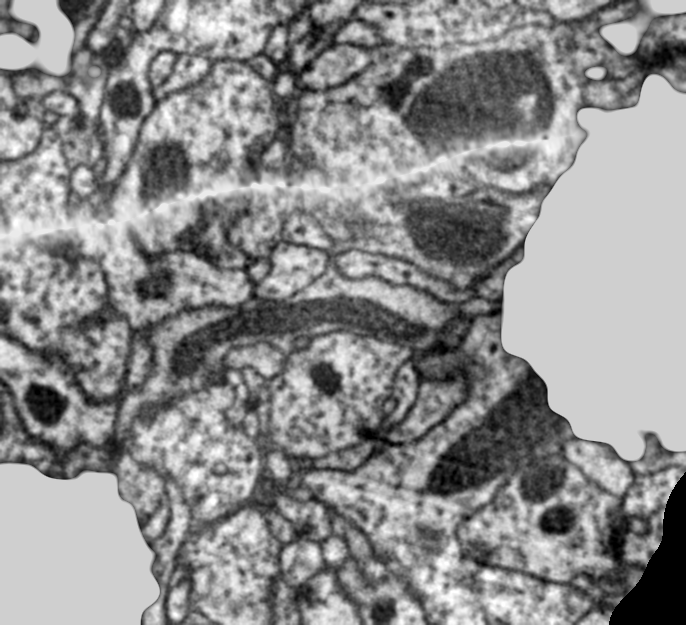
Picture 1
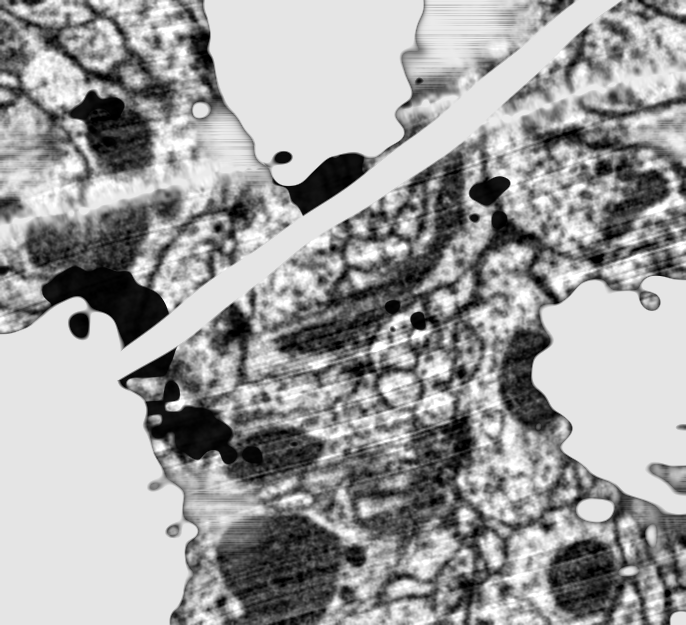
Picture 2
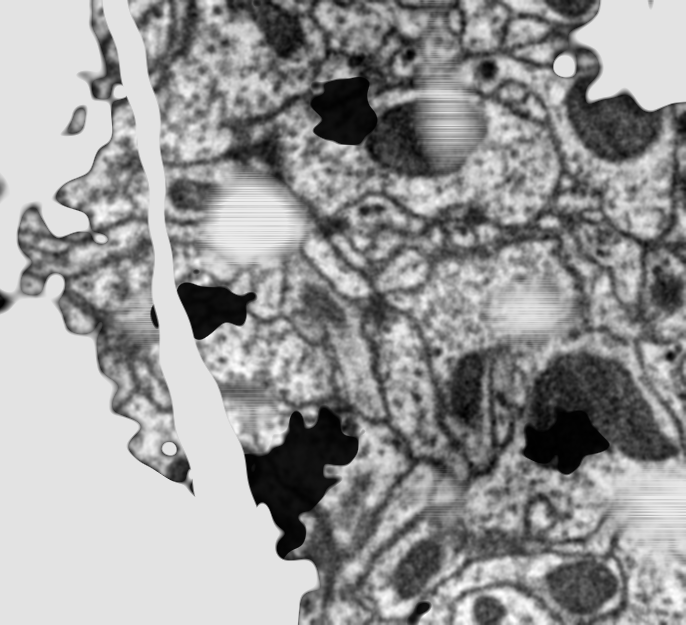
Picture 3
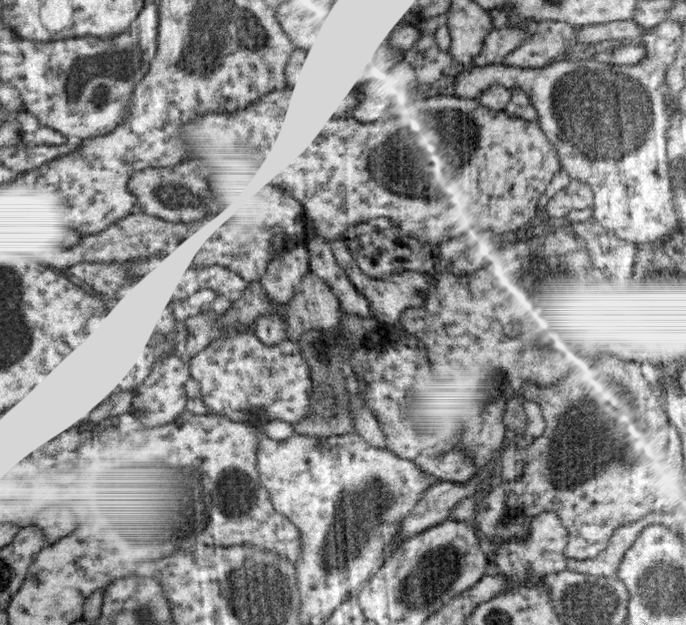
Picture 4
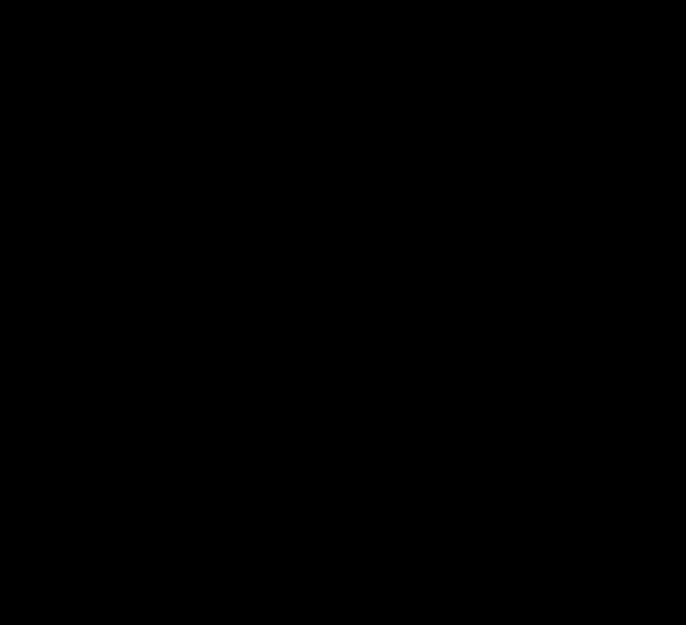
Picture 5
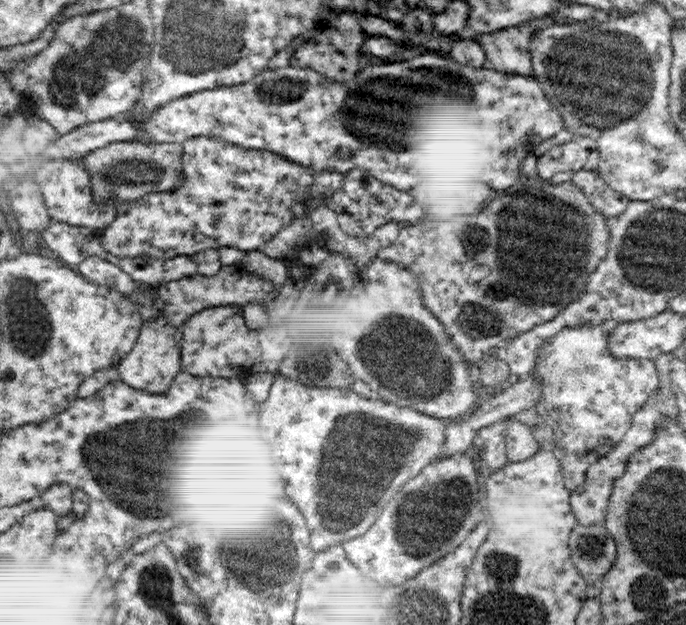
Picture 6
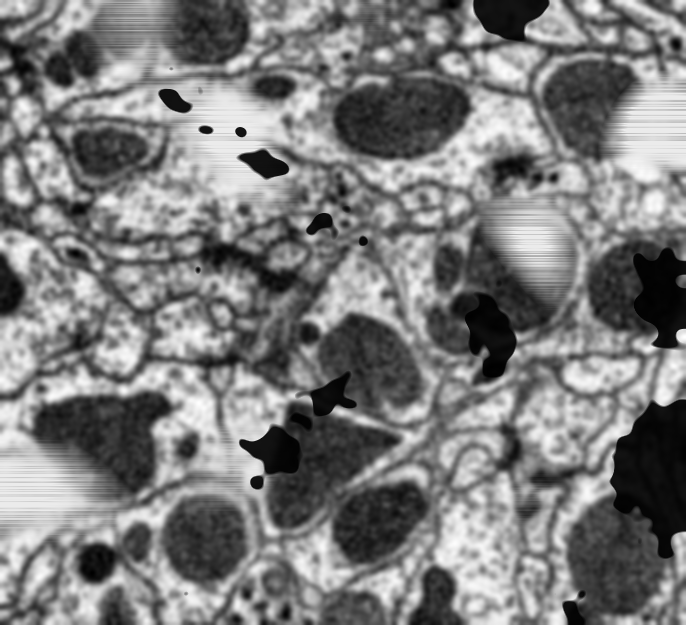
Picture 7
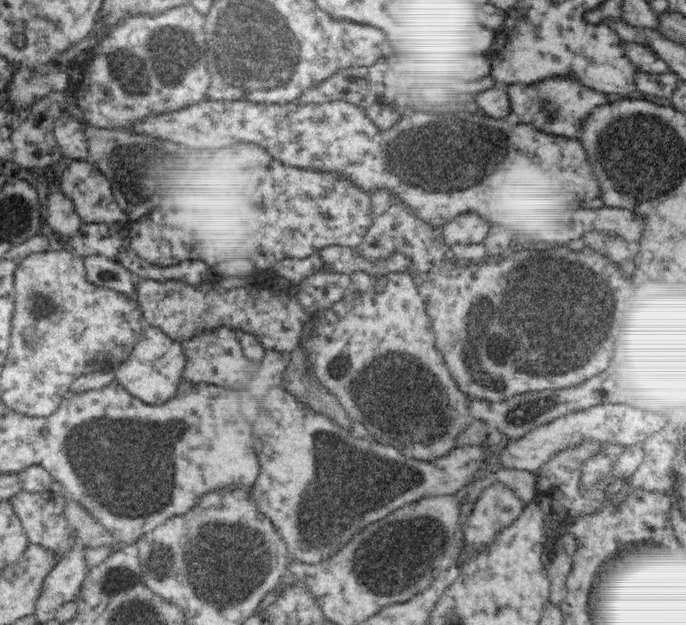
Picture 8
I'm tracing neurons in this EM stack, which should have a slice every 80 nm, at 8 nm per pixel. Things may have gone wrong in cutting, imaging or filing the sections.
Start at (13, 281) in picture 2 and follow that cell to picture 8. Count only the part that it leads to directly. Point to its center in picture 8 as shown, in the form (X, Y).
(320, 485)

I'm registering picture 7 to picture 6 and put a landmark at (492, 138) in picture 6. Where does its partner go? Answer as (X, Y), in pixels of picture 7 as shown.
(479, 156)

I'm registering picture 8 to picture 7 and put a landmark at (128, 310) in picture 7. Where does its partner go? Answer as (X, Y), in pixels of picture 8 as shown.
(161, 333)

